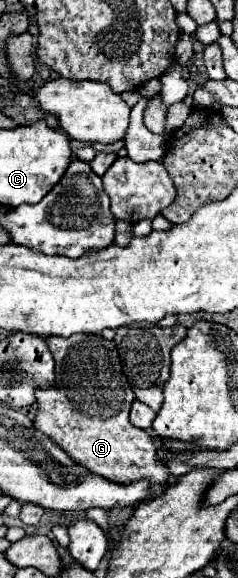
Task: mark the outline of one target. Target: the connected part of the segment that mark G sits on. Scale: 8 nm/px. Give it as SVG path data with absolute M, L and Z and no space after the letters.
M101 335L49 337L49 349L57 363L57 379L51 391L37 391L35 429L61 445L73 461L85 465L99 477L109 477L127 485L129 481L147 479L151 483L149 499L161 497L169 487L169 469L157 457L153 437L129 423L129 409L135 395L123 375L121 361L113 341Z

